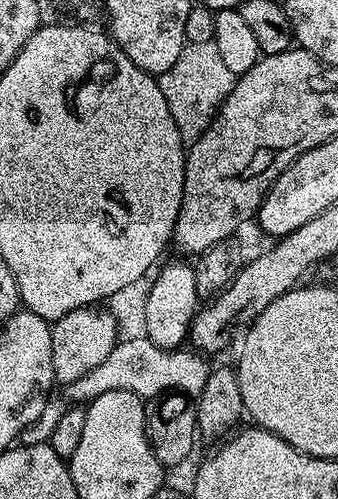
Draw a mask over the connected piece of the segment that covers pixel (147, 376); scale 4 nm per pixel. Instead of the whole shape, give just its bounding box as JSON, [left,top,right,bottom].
[61,337,212,405]

